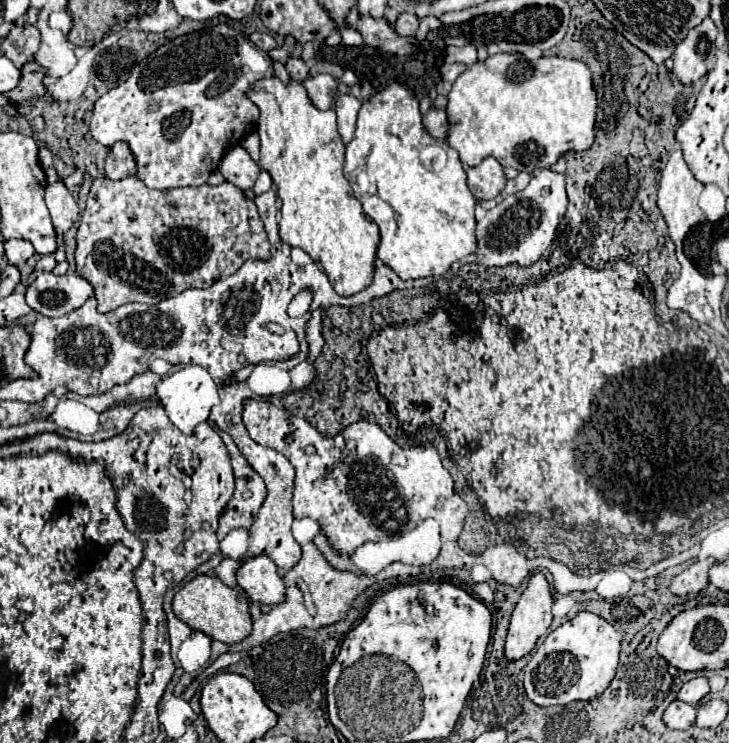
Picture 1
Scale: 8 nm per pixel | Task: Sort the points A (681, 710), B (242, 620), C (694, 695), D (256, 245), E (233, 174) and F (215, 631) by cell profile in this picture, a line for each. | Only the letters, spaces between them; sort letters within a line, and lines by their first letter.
A
B F
C
D
E

